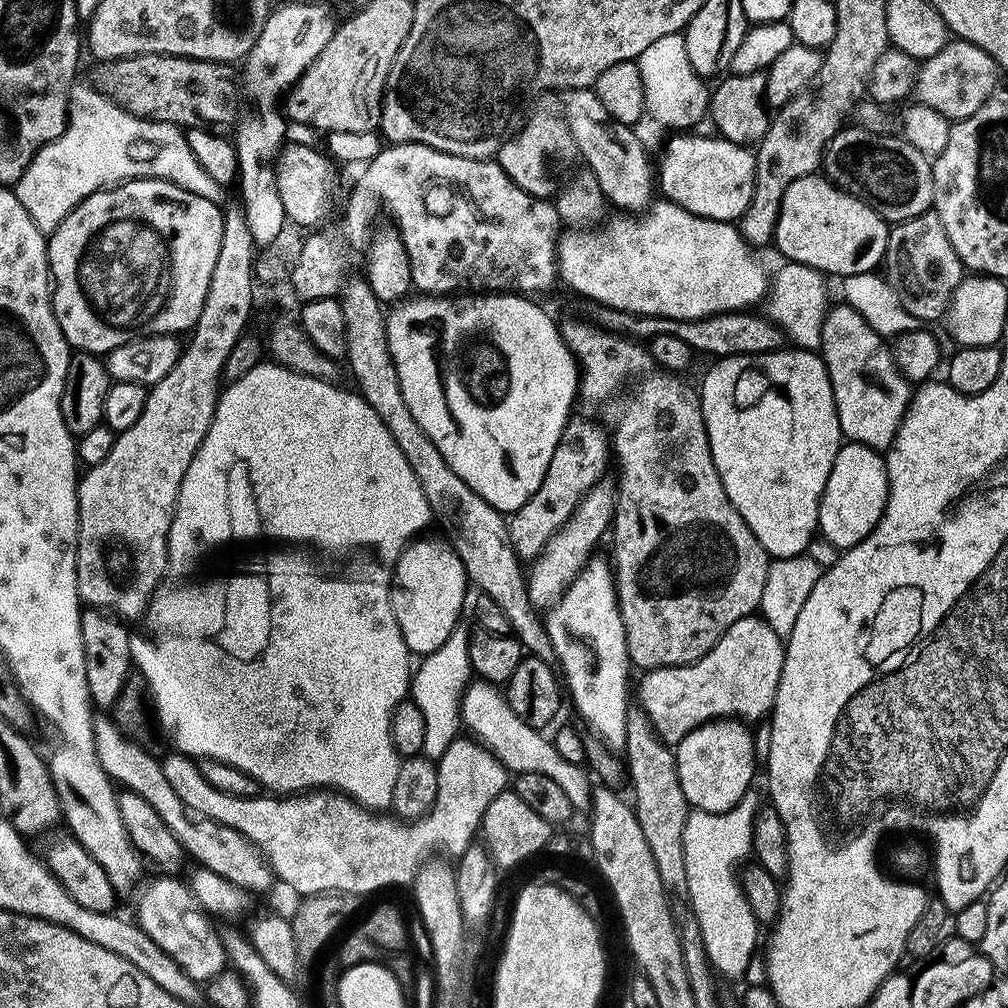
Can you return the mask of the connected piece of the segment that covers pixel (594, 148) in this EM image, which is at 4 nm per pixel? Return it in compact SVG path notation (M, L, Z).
M573 88L567 96L564 105L574 140L583 163L598 178L605 201L628 214L643 213L654 200L654 164L648 161L648 152L636 137L637 129L616 120L592 88Z

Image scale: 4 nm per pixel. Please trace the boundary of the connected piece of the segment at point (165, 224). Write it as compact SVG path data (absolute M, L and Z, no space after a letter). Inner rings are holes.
M155 178L126 180L107 190L90 194L79 206L73 208L72 213L57 226L56 231L47 237L48 270L52 278L52 305L54 314L58 318L58 326L62 326L62 334L69 345L81 352L107 354L139 336L171 336L184 331L187 333L195 328L202 314L202 306L206 302L206 290L210 290L210 274L214 274L214 262L218 262L223 225L224 213L221 205L210 202L168 180Z

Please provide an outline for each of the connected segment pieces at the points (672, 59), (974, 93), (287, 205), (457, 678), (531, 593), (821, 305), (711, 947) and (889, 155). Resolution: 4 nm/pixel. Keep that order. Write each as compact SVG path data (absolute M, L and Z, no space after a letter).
M683 35L658 38L658 42L646 46L646 50L642 50L638 65L647 103L651 111L656 111L666 123L680 128L676 130L688 130L691 129L688 128L691 124L696 124L703 116L709 115L710 88L707 88L709 85L692 68Z
M959 38L949 39L938 54L921 63L920 81L916 84L919 103L946 114L953 122L965 120L996 95L1001 83L999 74L996 60L986 50Z
M289 143L280 153L280 159L276 161L276 181L278 182L278 194L282 194L282 206L286 210L289 221L294 225L301 224L305 230L313 226L320 226L324 219L332 212L332 199L336 196L336 172L332 169L333 161L323 151L311 148L308 144Z
M459 623L451 632L450 637L438 648L419 663L412 680L410 698L424 716L425 734L421 753L431 760L439 760L449 748L450 742L457 739L460 731L459 707L464 689L472 678L469 666L469 627Z
M608 478L600 479L585 494L572 517L560 527L558 534L554 534L554 538L548 543L547 548L535 560L531 561L526 572L526 583L528 597L534 609L547 610L551 608L588 563L593 555L592 547L603 536L605 539L612 522L612 515L616 512L616 484L609 480Z
M791 262L781 263L776 276L771 277L770 291L766 297L766 315L779 328L784 331L785 337L792 340L797 349L816 350L822 342L822 324L824 316L827 315L830 301L828 301L828 288L826 277L823 272L814 270L805 264L794 264Z
M752 794L743 796L736 807L725 812L689 811L685 820L686 886L690 890L690 902L694 906L694 914L698 914L698 926L702 926L702 942L708 955L707 962L715 971L717 968L724 976L742 975L747 970L752 955L756 952L758 925L750 910L750 902L746 902L737 873L735 871L732 873L732 867L739 860L747 861L752 856L752 823L758 807L758 801L754 796Z
M845 126L828 143L824 151L823 175L843 192L859 196L889 225L901 224L933 207L933 161L918 150L903 135L879 136L863 126Z

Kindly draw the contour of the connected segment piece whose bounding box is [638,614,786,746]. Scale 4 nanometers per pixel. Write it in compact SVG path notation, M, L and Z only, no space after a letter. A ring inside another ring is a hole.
M759 615L742 618L734 622L719 642L693 664L647 669L641 675L644 677L640 680L638 706L648 716L660 739L669 746L679 744L690 730L712 720L763 721L776 702L785 647L785 641L774 634Z

